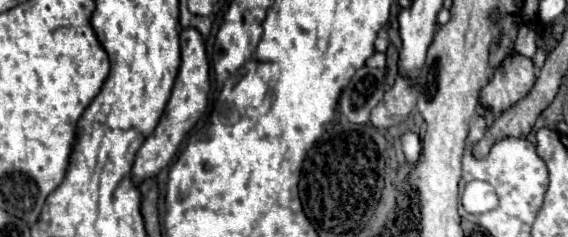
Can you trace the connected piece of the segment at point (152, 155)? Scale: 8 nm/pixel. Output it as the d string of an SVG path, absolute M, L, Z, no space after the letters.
M186 28L180 32L180 50L182 50L182 64L180 64L180 72L178 72L174 88L172 88L172 96L166 104L164 116L160 118L156 130L140 146L134 166L132 166L132 182L136 182L136 184L140 184L146 178L156 176L162 168L166 168L172 163L182 138L185 138L190 132L190 128L195 126L198 118L208 108L211 65L198 30Z

